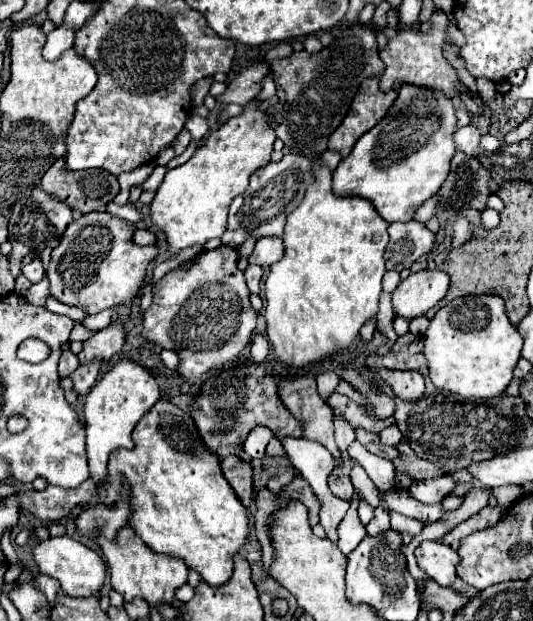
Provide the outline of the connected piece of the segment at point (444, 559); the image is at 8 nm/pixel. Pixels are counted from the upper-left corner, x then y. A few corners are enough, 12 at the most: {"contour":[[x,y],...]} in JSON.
{"contour":[[424,541],[416,549],[418,567],[438,585],[456,579],[458,553]]}

